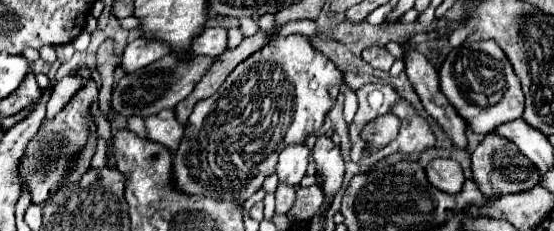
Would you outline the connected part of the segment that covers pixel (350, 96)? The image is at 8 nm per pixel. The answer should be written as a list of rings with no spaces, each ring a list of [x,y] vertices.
[[[346,87],[346,91],[344,91],[344,121],[346,121],[346,127],[350,127],[354,113],[356,113],[356,107],[358,107],[356,93],[350,87]]]

